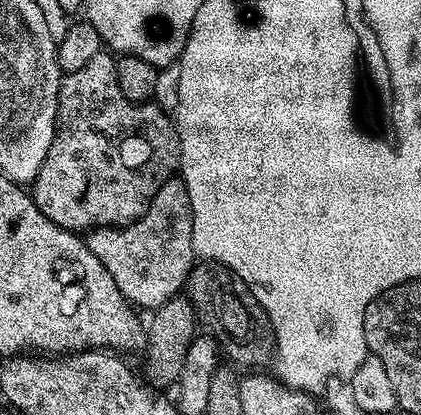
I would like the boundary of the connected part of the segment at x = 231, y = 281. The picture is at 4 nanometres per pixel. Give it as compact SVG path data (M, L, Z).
M198 264L195 265L185 282L184 294L190 299L194 306L194 313L197 321L202 322L207 331L211 335L218 336L222 330L221 345L224 347L224 354L231 358L234 362L239 362L242 366L250 366L246 368L262 368L266 361L273 359L276 354L274 345L274 329L268 320L268 316L264 312L261 301L253 298L249 290L242 285L241 282L235 280L236 275L227 268L227 266L219 266L217 264Z

